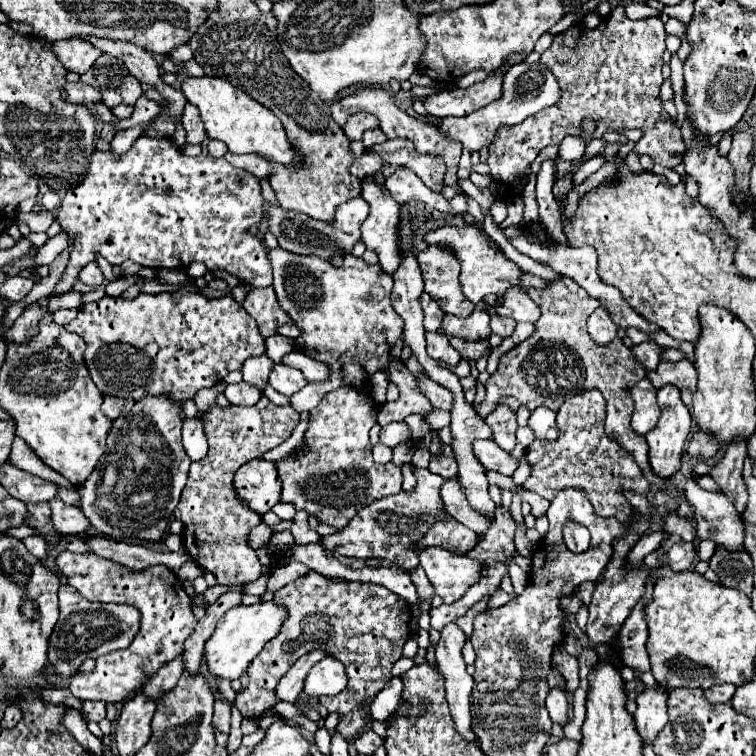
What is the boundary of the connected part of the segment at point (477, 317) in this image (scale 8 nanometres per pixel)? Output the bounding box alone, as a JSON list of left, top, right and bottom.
[442,310,490,340]

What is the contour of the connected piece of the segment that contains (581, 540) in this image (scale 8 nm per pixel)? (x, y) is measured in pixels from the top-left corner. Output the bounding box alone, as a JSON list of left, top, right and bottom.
[574,522,590,554]

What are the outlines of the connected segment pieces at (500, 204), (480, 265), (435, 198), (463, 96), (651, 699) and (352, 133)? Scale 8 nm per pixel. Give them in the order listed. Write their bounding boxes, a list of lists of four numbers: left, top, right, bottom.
[[491,200,507,224],[426,226,524,304],[384,166,462,216],[424,54,526,118],[634,686,668,744],[342,114,378,140]]

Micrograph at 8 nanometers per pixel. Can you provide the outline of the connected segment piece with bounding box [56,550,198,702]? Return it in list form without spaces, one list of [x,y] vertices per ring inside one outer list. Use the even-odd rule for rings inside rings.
[[[60,552],[56,566],[68,584],[74,586],[90,602],[114,602],[130,604],[142,614],[142,628],[138,640],[134,640],[126,649],[116,650],[96,660],[96,668],[86,676],[72,676],[70,692],[80,700],[104,700],[104,702],[124,702],[132,696],[134,690],[142,688],[150,674],[156,672],[162,664],[170,662],[174,656],[182,654],[184,640],[194,632],[198,624],[192,614],[192,600],[184,592],[182,582],[166,566],[152,566],[142,572],[132,572],[116,562],[110,562],[96,554],[74,554]]]

